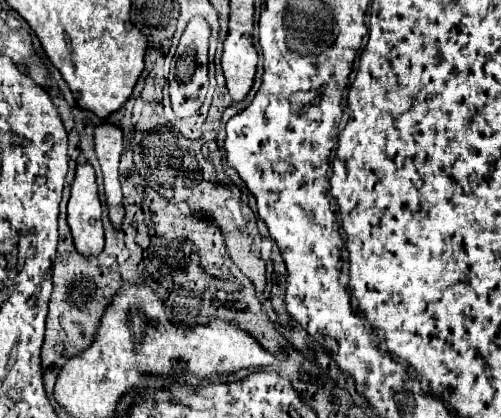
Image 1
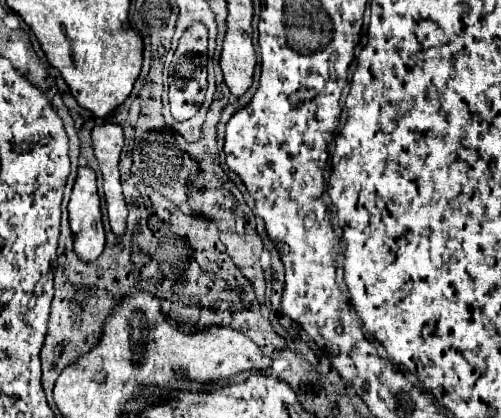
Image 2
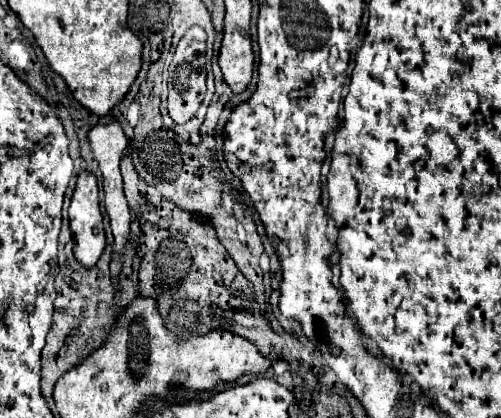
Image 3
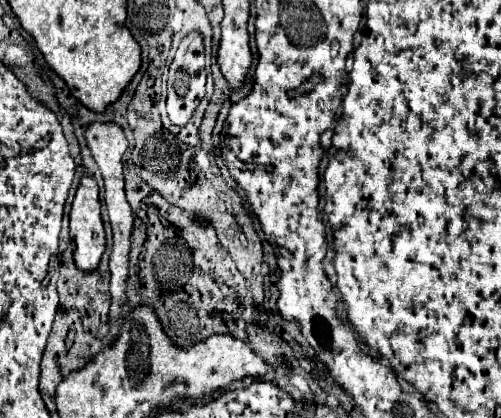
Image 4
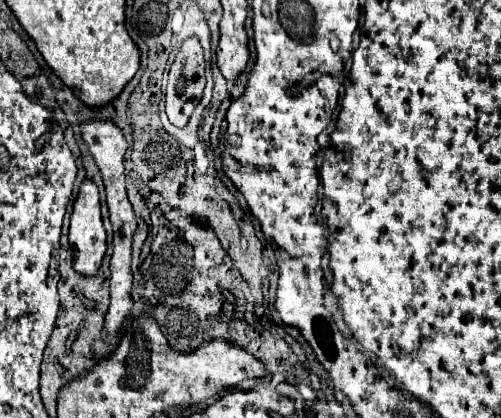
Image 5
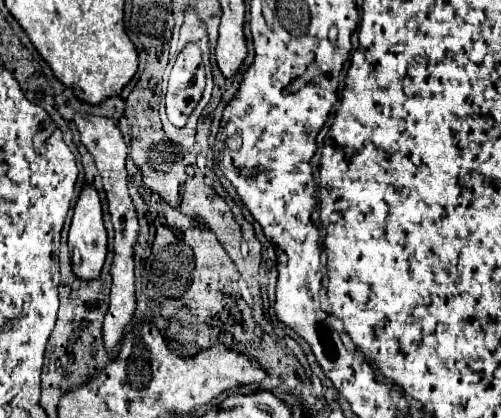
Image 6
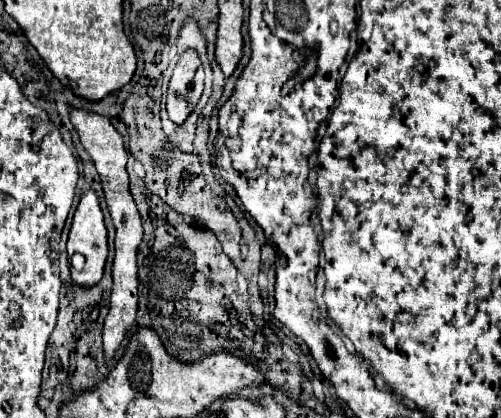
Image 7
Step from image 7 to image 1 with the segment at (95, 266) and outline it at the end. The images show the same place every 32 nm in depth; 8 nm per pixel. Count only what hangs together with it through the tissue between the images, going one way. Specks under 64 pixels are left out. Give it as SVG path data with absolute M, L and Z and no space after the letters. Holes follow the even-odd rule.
M76 164L76 178L72 182L70 192L72 194L68 200L68 226L76 250L86 256L100 254L104 248L104 228L92 164Z

